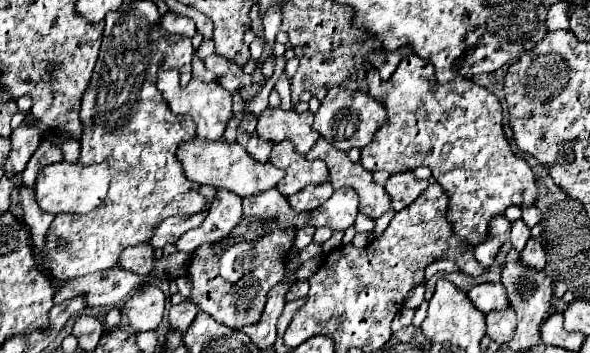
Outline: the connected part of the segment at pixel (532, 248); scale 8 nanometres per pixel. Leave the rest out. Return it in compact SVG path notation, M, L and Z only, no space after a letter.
M529 238L527 246L521 252L521 260L523 260L523 264L527 264L531 268L539 268L539 270L545 268L547 258L545 258L545 248L539 238Z

